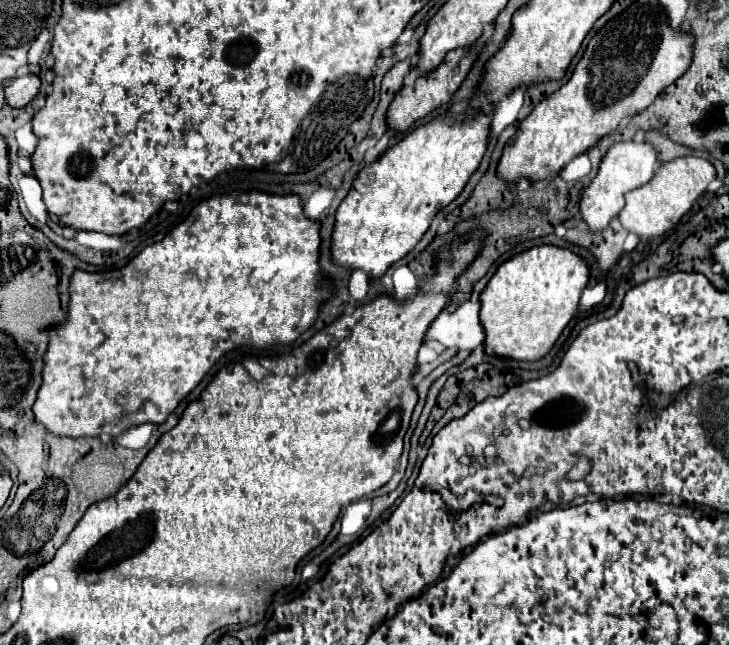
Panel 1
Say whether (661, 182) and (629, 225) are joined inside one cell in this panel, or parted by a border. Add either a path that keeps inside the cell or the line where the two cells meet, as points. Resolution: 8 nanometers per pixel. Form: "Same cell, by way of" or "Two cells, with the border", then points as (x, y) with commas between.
Same cell, by way of (646, 202)

